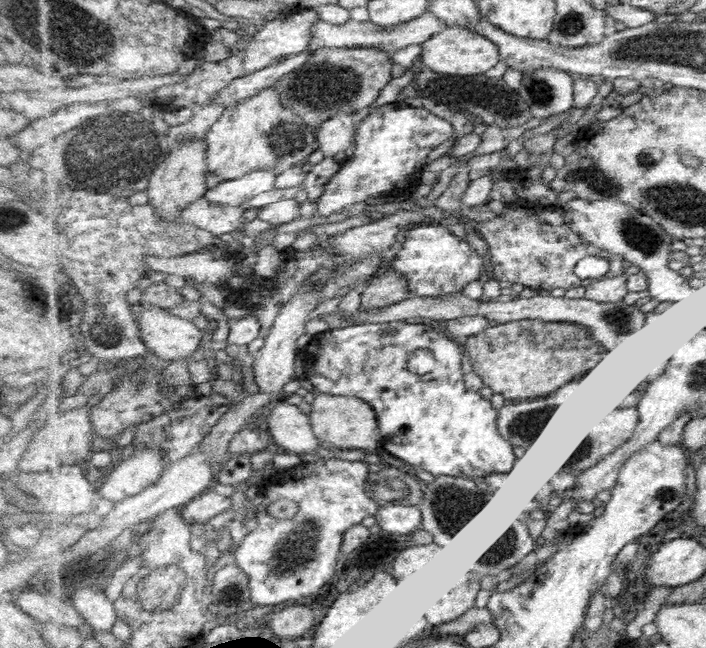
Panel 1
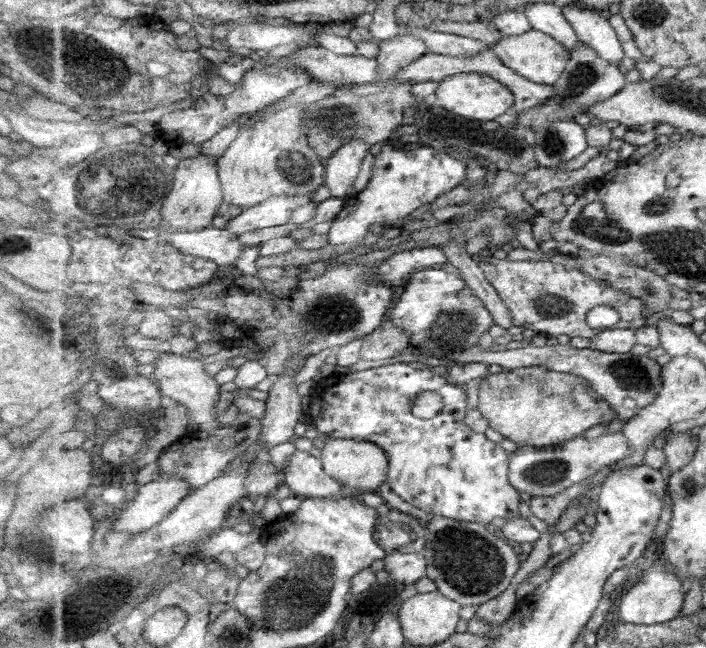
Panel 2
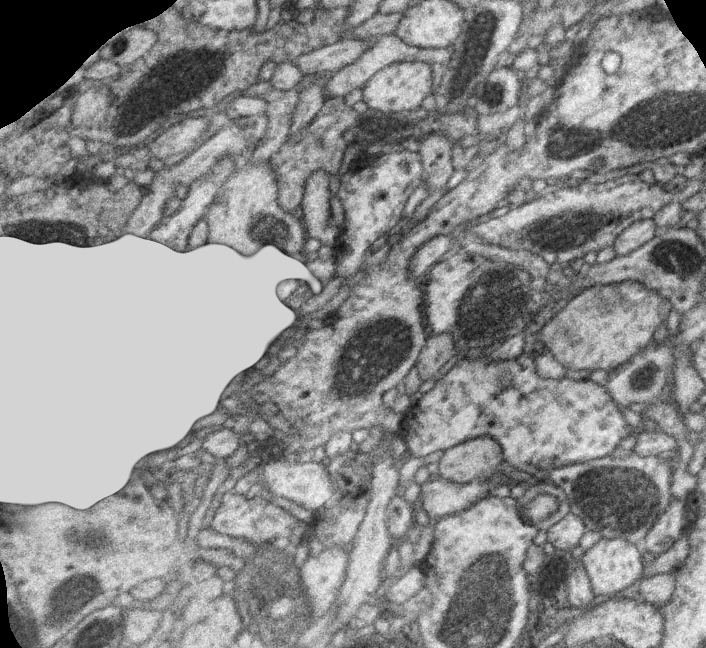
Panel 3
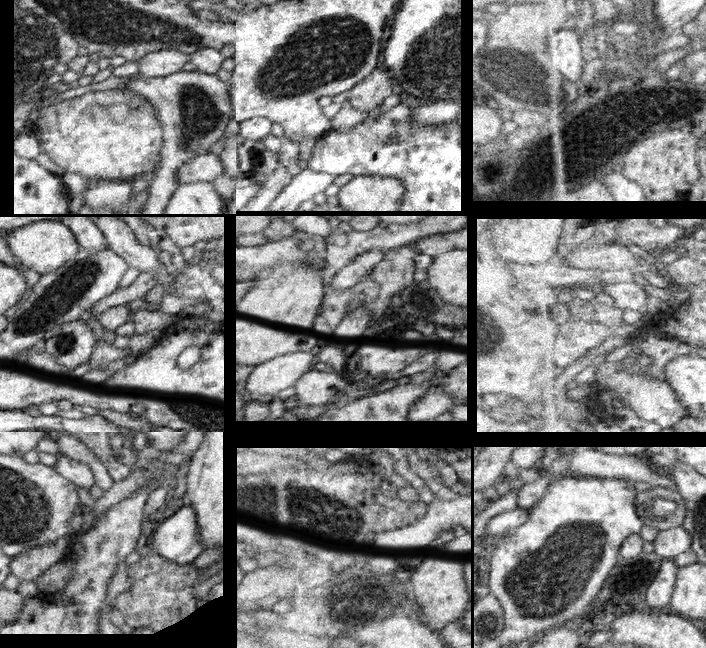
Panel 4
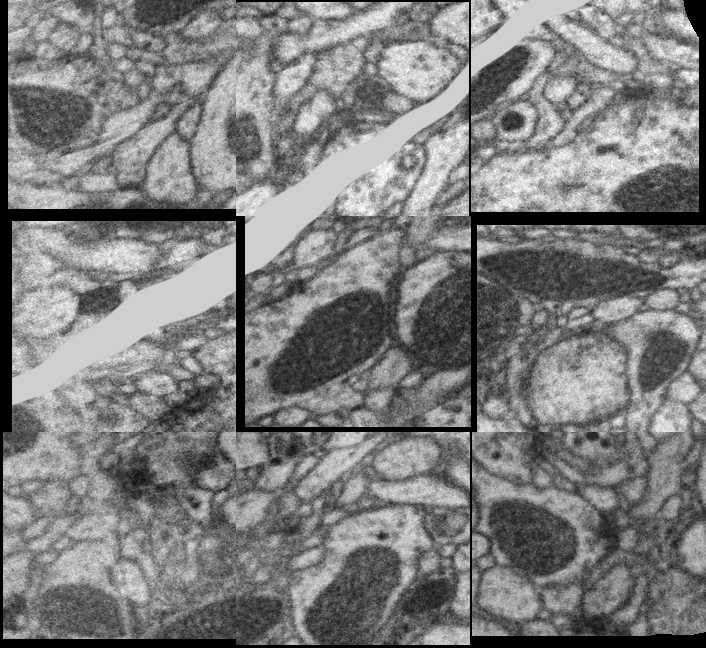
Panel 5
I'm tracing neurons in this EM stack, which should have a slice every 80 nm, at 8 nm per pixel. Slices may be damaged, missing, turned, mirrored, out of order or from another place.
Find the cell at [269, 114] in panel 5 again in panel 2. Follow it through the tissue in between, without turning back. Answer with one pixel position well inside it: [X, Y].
[272, 158]

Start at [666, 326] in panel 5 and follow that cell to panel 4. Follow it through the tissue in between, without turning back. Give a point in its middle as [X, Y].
[195, 109]

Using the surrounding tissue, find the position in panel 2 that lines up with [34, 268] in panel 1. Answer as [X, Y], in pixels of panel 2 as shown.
[40, 297]

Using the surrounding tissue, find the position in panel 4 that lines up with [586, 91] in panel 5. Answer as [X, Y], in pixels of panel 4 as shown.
[143, 320]

